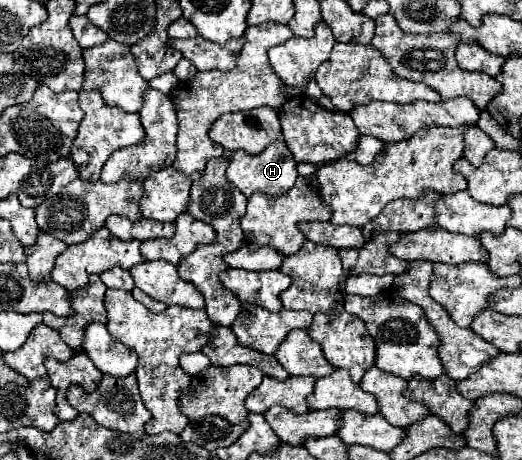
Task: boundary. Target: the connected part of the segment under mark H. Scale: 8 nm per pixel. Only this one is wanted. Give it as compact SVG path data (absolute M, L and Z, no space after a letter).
M275 141L273 145L269 145L259 155L249 155L245 151L235 151L235 155L231 157L229 167L227 167L227 179L233 185L237 185L237 189L245 197L249 197L253 193L265 193L265 195L279 197L295 185L295 181L297 181L297 163L293 161L289 149L285 147L285 141Z

